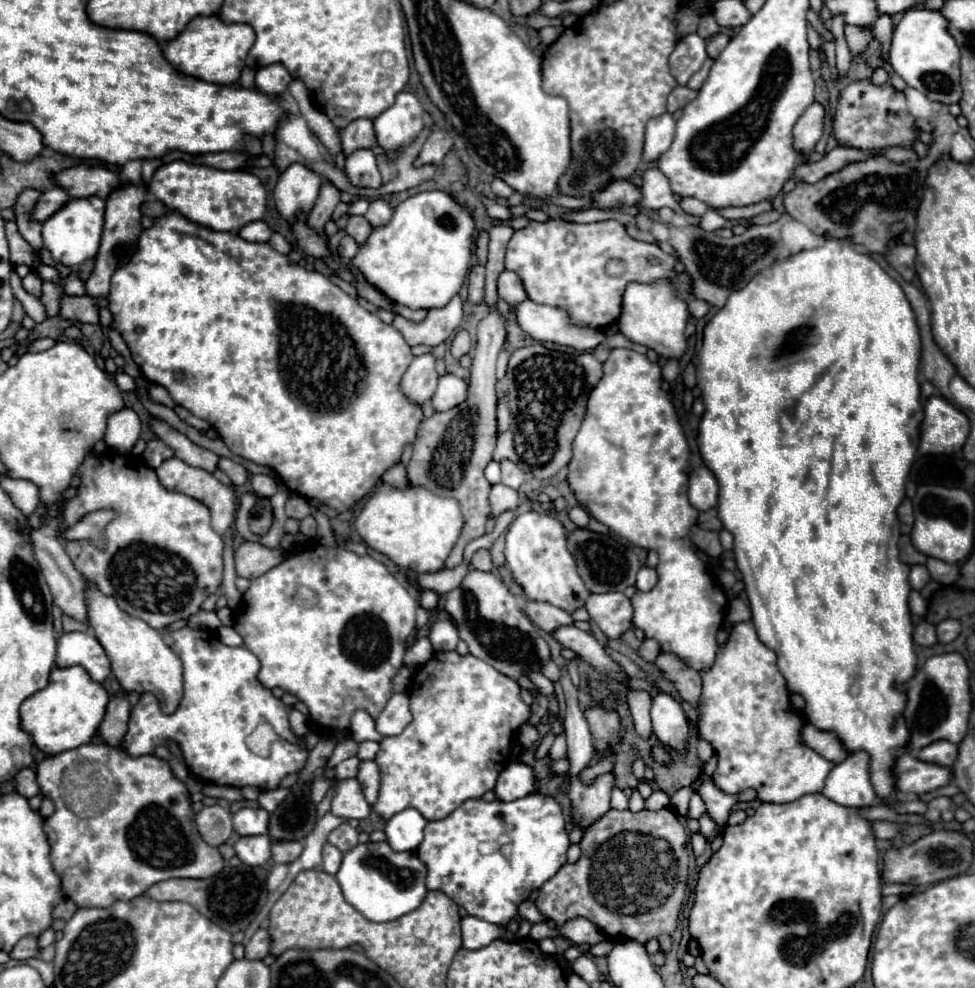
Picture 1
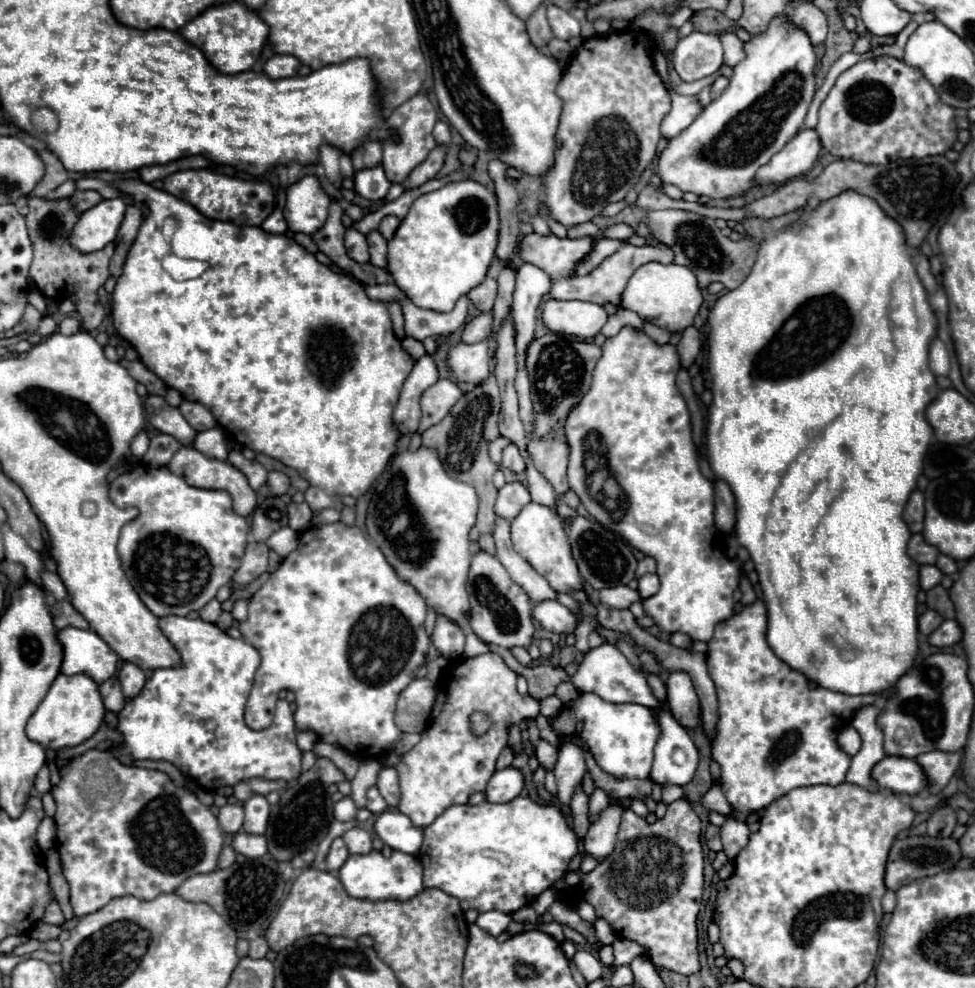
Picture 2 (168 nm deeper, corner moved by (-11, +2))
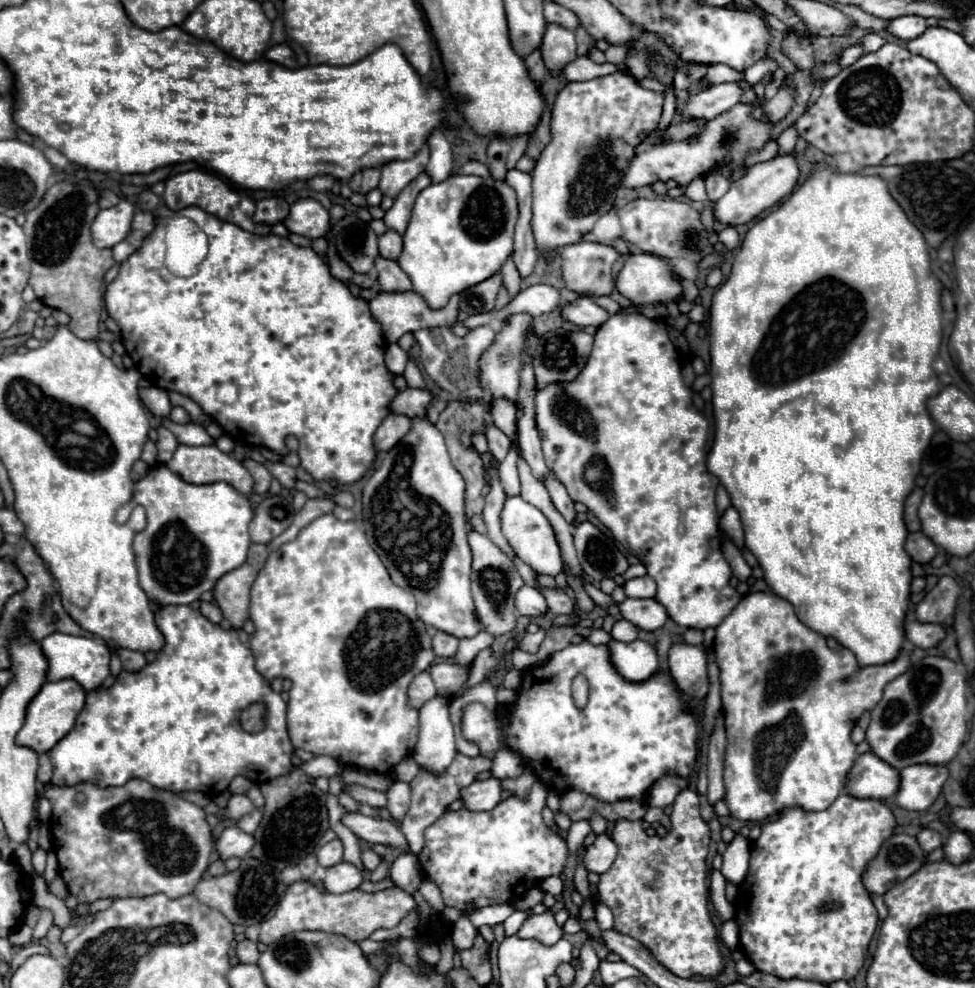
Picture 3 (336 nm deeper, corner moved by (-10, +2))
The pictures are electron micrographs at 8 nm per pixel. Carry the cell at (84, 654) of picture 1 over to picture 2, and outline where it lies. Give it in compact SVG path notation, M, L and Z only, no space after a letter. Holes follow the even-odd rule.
M66 627L58 631L58 641L64 647L64 675L86 673L96 683L104 683L116 675L118 655L102 641L96 631Z

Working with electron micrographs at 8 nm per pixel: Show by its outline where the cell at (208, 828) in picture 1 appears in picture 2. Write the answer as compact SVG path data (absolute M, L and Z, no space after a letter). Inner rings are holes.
M224 805L220 807L220 813L218 813L218 823L220 823L220 829L228 835L234 835L242 829L242 823L244 823L244 811L240 805Z

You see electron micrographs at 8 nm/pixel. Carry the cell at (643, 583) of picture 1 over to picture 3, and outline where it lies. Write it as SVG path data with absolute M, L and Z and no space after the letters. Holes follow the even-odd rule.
M649 575L631 579L631 581L625 583L625 595L627 597L635 597L635 599L655 597L655 581Z

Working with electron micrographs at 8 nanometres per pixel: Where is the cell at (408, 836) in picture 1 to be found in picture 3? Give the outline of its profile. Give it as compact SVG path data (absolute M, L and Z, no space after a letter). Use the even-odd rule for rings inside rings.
M355 811L355 813L345 813L341 823L367 843L383 843L383 845L407 849L405 835L401 833L401 829L395 821L373 819L373 817L365 817Z

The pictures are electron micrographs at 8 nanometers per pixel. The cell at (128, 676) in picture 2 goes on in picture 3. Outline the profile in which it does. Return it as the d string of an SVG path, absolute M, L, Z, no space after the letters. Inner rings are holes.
M117 649L117 653L119 653L119 659L121 659L123 667L125 667L125 669L129 669L129 671L137 671L137 669L145 667L145 663L147 663L147 659L145 659L145 655L143 655L141 651Z

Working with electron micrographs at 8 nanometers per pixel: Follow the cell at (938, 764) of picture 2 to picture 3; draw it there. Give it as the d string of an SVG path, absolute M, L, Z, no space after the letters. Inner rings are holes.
M911 765L899 771L895 805L907 811L925 811L941 793L947 769L939 765Z

